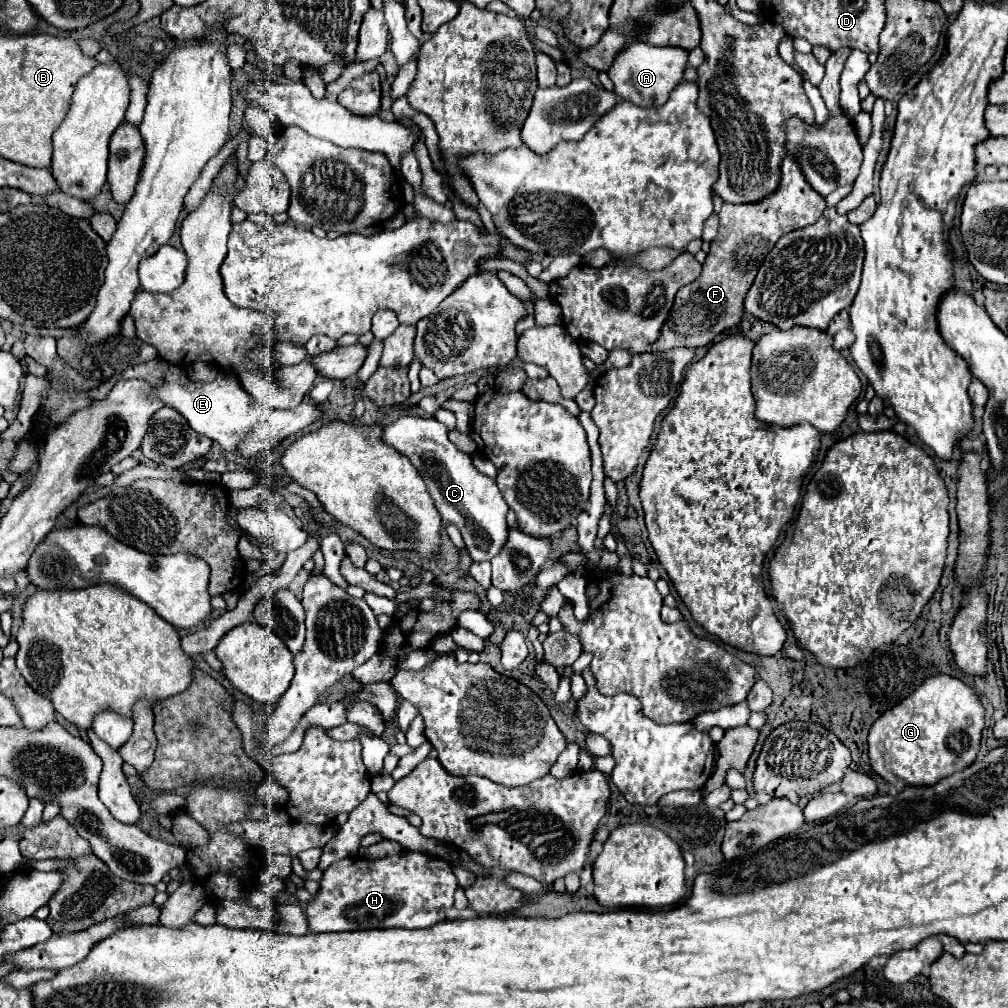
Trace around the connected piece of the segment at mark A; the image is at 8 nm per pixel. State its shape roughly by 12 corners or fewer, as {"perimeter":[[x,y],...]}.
{"perimeter":[[632,41],[608,77],[622,101],[660,107],[688,51]]}

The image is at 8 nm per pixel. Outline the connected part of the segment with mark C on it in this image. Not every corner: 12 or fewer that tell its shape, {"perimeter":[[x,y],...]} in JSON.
{"perimeter":[[404,415],[384,441],[424,477],[470,557],[508,537],[496,481],[448,441],[434,417]]}

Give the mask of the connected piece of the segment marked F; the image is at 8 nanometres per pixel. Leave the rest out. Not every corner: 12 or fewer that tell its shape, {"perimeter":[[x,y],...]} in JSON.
{"perimeter":[[786,157],[780,185],[722,205],[702,275],[676,293],[652,351],[738,325],[764,257],[826,203]]}

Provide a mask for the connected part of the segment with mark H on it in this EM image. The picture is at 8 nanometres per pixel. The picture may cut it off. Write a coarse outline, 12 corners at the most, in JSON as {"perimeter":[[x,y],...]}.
{"perimeter":[[402,851],[324,871],[316,933],[432,927],[454,905],[448,861]]}

